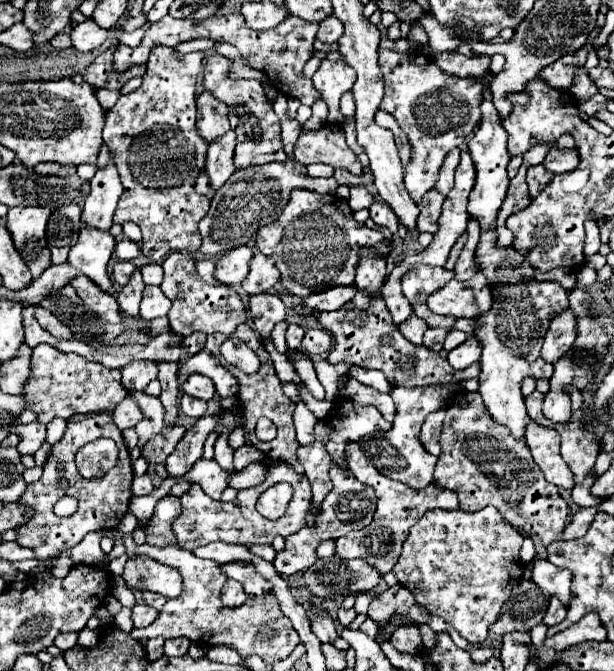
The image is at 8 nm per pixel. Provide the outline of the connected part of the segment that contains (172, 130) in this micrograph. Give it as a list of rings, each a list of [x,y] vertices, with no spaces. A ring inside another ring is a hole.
[[[214,44],[208,52],[178,56],[174,48],[156,46],[150,52],[144,82],[134,92],[120,96],[106,114],[104,144],[118,168],[124,192],[114,212],[114,222],[134,222],[142,228],[142,254],[160,262],[170,252],[196,252],[200,246],[198,222],[210,208],[210,198],[196,192],[194,182],[206,164],[208,142],[196,126],[196,78],[206,54],[232,58],[232,79],[260,78],[262,72],[248,68],[230,44]]]

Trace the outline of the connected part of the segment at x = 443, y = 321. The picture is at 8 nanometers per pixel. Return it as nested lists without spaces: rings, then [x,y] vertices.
[[[418,266],[410,272],[406,272],[402,276],[402,292],[408,298],[408,302],[414,308],[414,314],[418,318],[422,318],[430,328],[446,328],[450,330],[456,324],[454,316],[438,316],[434,314],[428,304],[426,298],[436,292],[438,288],[442,288],[444,284],[448,284],[454,278],[452,270],[446,268],[434,268],[434,266]]]

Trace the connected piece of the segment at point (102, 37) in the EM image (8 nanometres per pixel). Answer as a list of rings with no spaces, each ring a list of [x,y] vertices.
[[[92,18],[82,24],[76,24],[72,30],[72,46],[78,52],[98,50],[106,42],[106,38],[108,38],[108,30],[100,28]]]

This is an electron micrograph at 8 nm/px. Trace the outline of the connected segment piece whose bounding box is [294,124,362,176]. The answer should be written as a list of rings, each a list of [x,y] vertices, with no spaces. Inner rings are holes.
[[[328,124],[314,132],[302,132],[294,144],[294,158],[304,166],[322,162],[334,168],[346,168],[354,176],[362,176],[362,164],[348,148],[344,130],[338,126]]]

